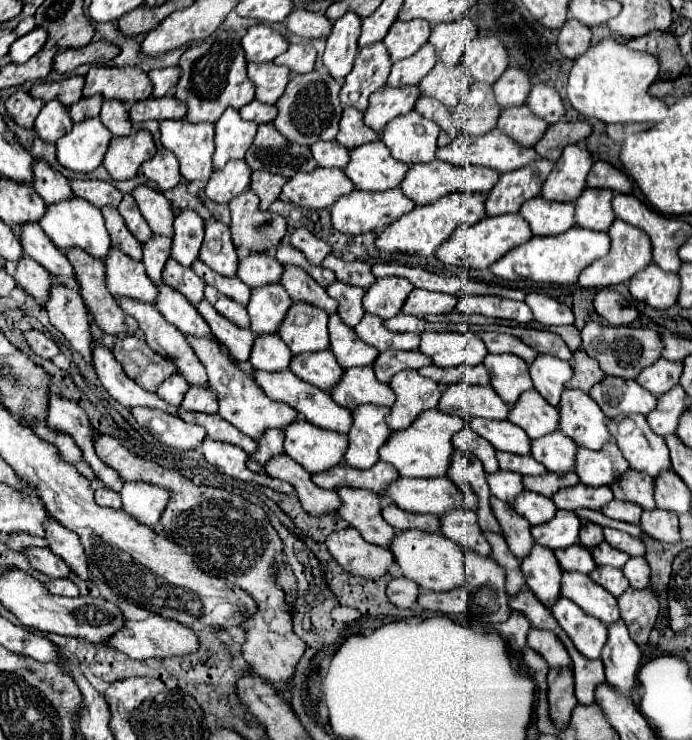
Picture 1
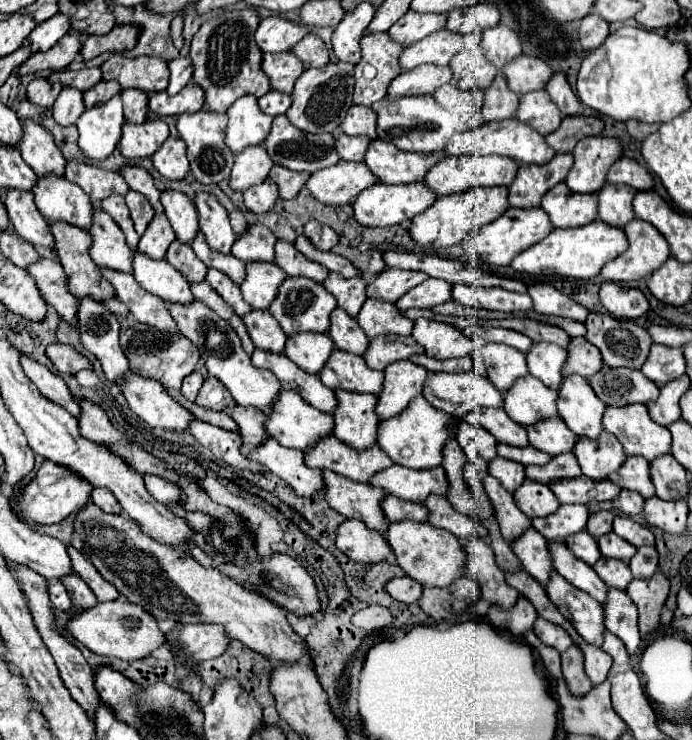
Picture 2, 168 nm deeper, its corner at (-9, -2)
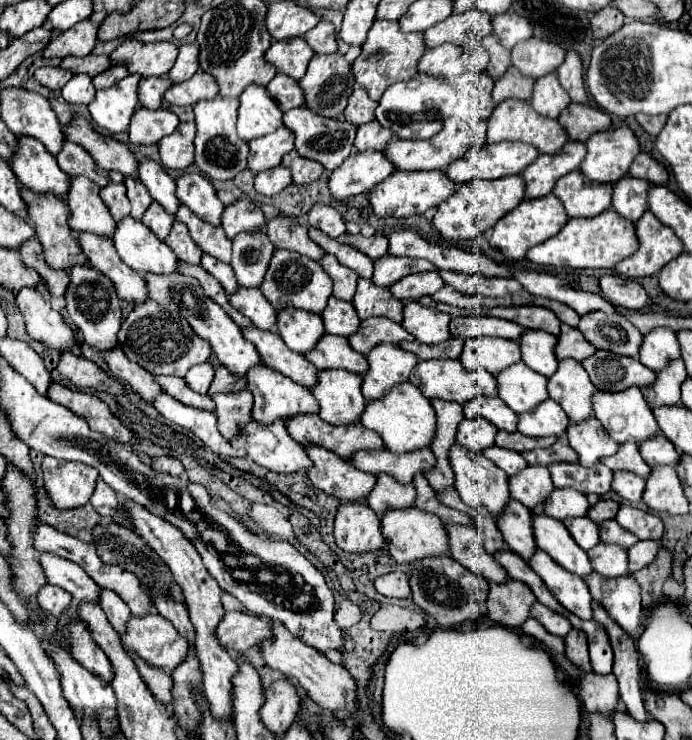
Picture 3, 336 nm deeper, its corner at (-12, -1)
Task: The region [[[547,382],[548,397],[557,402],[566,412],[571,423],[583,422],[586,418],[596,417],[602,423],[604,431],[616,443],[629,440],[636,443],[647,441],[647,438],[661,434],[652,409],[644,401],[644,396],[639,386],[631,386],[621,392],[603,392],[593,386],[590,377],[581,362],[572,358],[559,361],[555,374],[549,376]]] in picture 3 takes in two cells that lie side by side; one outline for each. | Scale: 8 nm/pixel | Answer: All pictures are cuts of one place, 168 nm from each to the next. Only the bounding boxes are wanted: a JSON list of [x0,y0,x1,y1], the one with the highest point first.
[[547,358,596,423],[592,386,661,443]]

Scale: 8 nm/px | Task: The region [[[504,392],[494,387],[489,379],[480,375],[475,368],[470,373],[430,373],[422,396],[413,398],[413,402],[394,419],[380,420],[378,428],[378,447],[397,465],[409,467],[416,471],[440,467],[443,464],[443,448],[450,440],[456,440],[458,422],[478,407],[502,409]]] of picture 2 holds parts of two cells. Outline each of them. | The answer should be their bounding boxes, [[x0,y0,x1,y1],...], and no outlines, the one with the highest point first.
[[423,368,504,421],[378,396,457,471]]

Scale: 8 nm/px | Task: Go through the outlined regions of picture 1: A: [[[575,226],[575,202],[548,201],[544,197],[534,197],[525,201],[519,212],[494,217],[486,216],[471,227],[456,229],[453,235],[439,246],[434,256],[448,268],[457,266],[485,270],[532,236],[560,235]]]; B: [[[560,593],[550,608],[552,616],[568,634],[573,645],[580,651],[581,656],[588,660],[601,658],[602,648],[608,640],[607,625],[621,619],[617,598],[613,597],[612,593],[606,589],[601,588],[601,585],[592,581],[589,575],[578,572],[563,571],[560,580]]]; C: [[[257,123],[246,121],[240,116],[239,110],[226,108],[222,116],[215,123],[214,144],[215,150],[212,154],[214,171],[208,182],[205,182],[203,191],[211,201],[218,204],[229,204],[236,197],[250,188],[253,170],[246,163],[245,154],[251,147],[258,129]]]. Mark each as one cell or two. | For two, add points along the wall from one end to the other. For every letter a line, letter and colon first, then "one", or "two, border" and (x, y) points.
A: two, border (519, 212), (529, 225), (533, 235)
B: two, border (561, 594), (573, 600), (585, 612), (599, 618), (606, 626)
C: two, border (244, 158), (230, 159), (223, 166), (215, 169)

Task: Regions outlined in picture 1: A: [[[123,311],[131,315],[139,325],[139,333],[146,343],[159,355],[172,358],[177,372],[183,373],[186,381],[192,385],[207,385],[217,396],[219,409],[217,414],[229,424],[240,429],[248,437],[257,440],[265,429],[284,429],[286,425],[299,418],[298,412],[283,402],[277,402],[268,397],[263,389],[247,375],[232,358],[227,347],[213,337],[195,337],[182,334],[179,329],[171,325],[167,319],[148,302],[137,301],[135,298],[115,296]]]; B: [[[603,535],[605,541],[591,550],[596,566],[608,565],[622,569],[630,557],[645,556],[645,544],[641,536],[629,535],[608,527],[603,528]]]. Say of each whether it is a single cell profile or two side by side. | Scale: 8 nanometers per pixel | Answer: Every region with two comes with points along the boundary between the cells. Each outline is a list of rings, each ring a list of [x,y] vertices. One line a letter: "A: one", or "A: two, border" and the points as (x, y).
A: two, border (185, 334), (184, 339), (204, 367), (207, 384)
B: two, border (605, 540), (618, 549), (630, 556)

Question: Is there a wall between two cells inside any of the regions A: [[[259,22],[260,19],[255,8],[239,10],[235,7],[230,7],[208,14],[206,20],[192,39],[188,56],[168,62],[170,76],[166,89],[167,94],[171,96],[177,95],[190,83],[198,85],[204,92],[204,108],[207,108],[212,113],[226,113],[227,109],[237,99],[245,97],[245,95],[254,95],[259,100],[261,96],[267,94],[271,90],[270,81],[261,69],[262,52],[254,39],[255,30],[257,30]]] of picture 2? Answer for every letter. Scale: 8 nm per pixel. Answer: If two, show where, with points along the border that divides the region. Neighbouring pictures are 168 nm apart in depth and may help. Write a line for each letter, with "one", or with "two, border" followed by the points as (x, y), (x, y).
A: two, border (188, 55), (193, 69), (192, 76), (189, 79), (191, 82)

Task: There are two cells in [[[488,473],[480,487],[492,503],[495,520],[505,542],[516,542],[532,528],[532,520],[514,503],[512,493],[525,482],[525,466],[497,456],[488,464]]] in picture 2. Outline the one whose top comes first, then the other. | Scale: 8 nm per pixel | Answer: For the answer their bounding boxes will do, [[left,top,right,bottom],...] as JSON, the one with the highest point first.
[[488,456,525,494],[480,474,532,542]]

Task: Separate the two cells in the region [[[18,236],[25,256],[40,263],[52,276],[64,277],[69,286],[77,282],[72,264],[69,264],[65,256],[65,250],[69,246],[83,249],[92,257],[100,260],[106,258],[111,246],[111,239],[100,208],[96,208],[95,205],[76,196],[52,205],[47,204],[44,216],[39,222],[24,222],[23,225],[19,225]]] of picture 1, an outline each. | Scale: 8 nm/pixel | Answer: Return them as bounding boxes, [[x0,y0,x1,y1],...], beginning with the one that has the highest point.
[[38,196,111,260],[18,222,77,286]]

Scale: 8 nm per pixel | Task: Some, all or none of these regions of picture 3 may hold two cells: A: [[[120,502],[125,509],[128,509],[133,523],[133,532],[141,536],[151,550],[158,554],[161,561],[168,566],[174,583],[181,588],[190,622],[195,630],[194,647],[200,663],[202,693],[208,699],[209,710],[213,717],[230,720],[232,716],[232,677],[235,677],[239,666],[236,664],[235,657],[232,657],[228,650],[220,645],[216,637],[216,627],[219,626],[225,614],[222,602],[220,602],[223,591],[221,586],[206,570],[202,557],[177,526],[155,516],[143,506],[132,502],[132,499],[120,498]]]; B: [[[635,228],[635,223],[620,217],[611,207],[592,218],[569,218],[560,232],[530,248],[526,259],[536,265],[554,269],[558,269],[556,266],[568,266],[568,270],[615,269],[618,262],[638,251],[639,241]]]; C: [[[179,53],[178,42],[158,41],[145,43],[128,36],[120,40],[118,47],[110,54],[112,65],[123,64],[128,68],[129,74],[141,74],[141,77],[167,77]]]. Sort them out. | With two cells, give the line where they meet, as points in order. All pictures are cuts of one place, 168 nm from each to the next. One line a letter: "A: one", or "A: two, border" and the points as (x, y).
A: one
B: one
C: one

